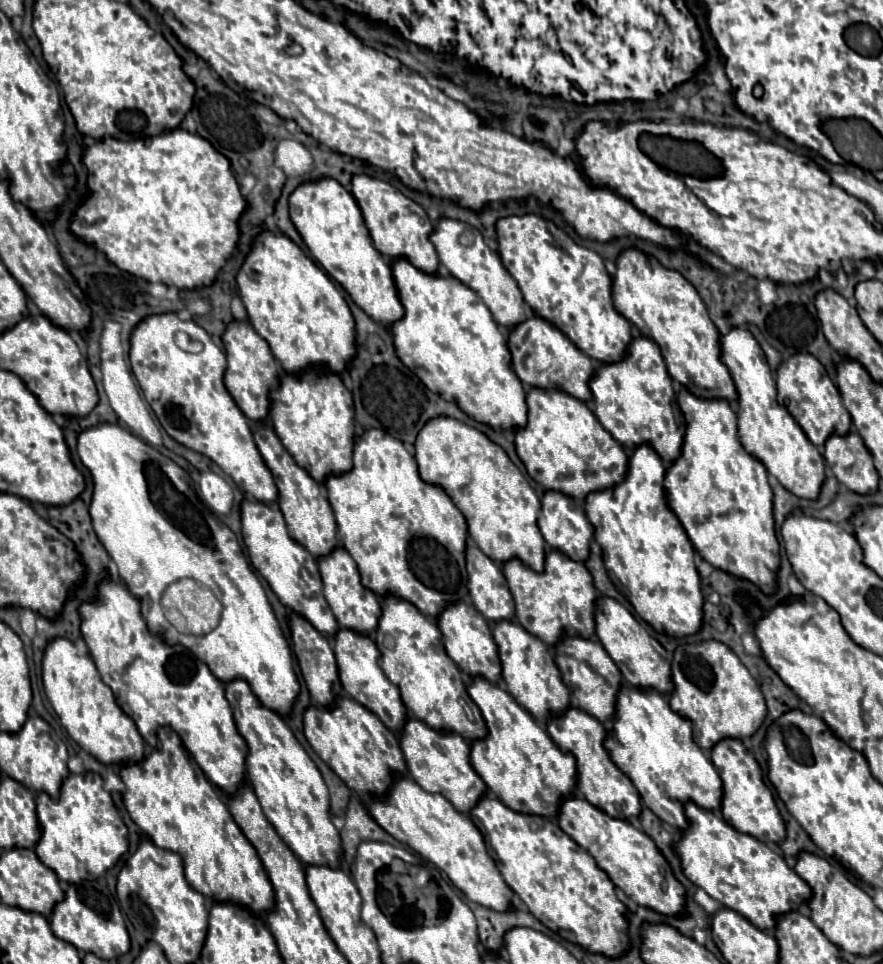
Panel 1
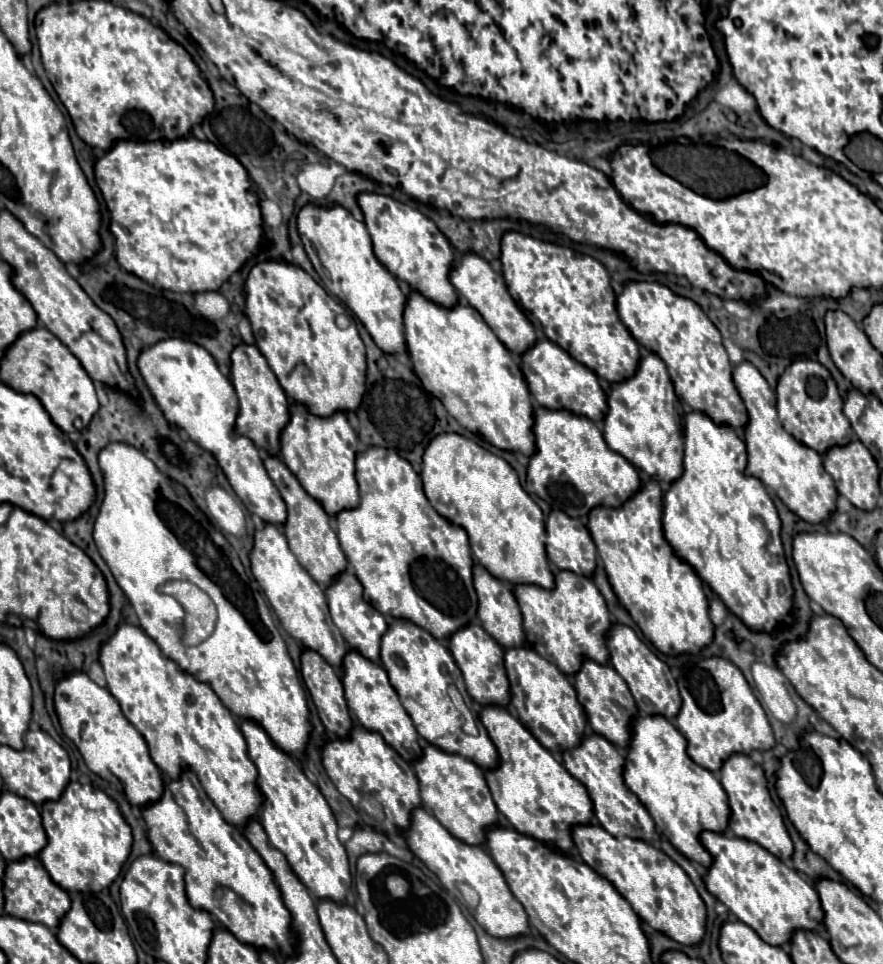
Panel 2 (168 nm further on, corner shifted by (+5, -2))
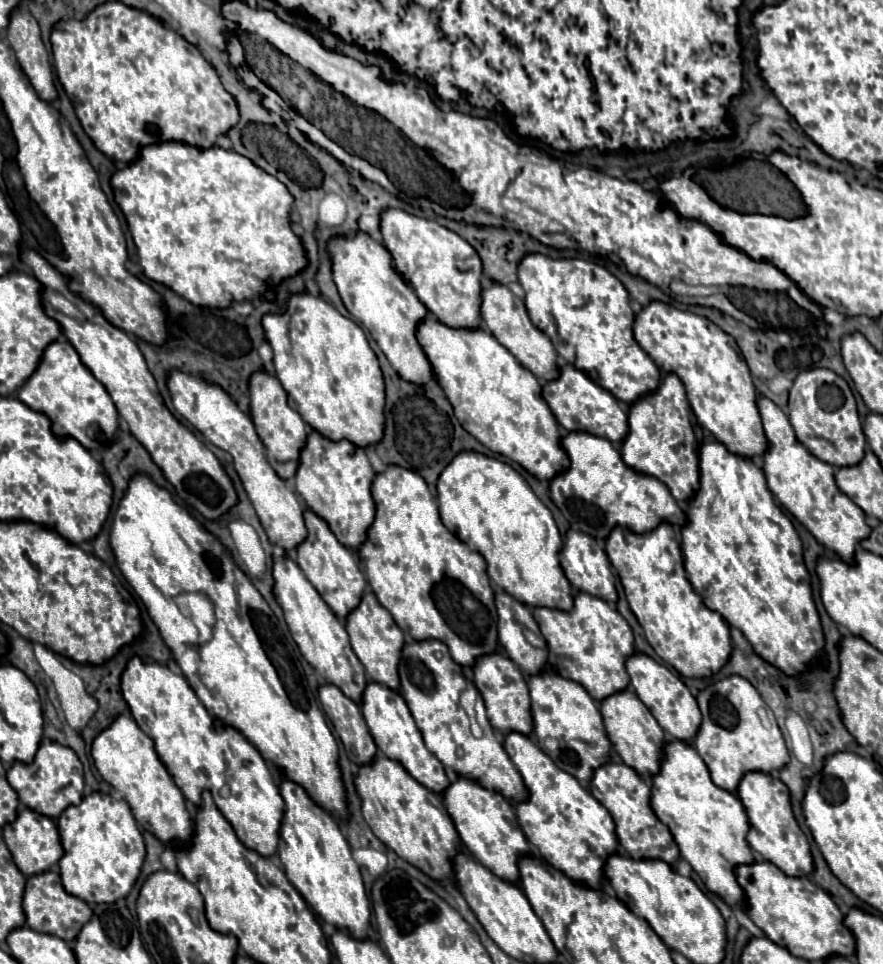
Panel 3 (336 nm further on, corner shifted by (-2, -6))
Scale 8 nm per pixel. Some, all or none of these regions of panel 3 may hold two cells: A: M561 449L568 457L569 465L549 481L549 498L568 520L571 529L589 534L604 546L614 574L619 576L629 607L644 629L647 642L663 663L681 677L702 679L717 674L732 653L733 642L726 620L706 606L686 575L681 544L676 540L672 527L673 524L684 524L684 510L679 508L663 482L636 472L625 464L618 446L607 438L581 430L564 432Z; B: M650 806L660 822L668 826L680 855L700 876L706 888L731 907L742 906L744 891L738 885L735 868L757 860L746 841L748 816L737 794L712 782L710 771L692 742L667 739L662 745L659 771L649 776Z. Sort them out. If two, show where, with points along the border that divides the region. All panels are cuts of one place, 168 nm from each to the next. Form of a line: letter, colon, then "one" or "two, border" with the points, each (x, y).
A: two, border (672, 525), (661, 521), (642, 533), (616, 525), (603, 544)
B: one

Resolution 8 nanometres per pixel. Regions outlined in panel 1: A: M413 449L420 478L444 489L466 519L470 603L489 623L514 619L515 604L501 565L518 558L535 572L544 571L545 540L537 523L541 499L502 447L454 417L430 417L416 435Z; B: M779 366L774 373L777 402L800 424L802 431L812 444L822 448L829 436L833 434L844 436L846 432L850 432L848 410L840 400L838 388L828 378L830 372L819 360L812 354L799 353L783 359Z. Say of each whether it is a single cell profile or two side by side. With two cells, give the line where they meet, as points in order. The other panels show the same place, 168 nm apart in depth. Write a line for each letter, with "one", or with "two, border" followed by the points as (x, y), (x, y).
A: two, border (469, 540), (472, 540), (488, 556), (501, 564)
B: one

